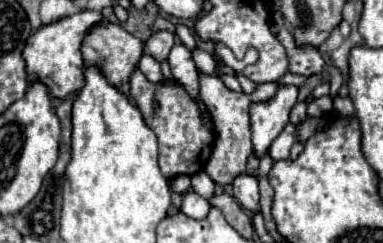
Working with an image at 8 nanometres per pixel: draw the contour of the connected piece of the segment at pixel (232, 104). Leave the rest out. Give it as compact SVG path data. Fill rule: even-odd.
M200 73L200 97L204 99L212 121L214 121L214 149L206 163L206 173L216 183L232 183L232 179L246 171L246 159L252 153L252 133L250 133L250 107L252 103L262 103L264 99L270 99L278 91L276 83L262 83L254 93L236 93L228 89L218 77L208 77Z

